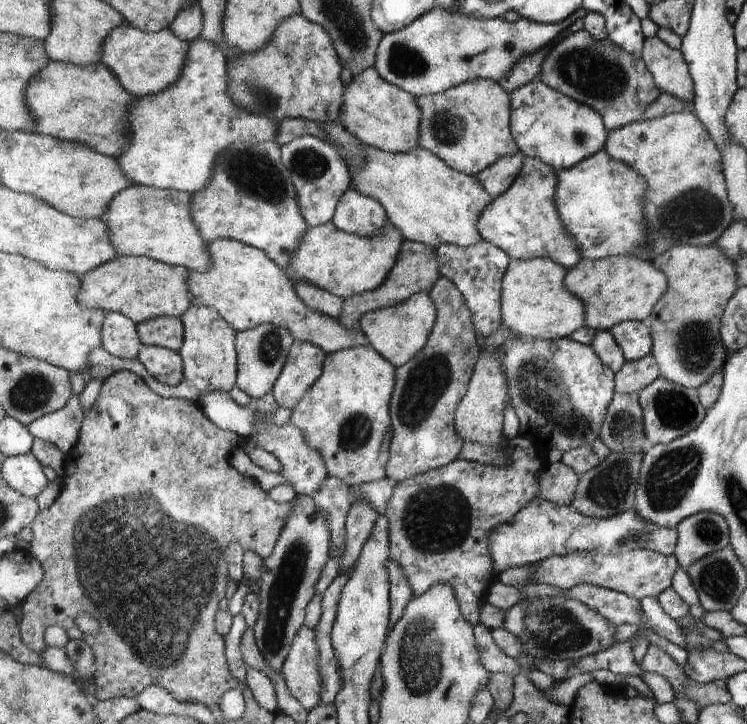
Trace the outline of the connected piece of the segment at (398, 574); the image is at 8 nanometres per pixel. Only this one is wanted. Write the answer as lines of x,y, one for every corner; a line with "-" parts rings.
390,558
387,562
387,571
390,577
391,620
388,630
388,634
390,634
392,626
400,620
408,602
413,597
413,592
402,568
396,562
392,562

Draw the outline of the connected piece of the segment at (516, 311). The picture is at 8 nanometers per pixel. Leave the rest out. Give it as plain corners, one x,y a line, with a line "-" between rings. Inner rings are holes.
547,257
515,260
507,268
502,285
502,322
522,340
556,341
570,337
586,325
583,302
566,288
568,269

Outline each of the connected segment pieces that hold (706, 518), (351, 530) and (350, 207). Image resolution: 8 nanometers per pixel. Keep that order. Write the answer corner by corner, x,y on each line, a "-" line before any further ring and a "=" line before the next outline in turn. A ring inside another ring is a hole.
699,511
682,520
675,528
679,532
679,540
674,555
684,569
731,544
727,521
711,511
=
354,498
345,523
346,548
344,554
340,556
340,574
348,572
354,566
364,544
371,538
378,517
374,505
368,505
365,501
356,501
=
351,187
339,201
332,224
348,233
379,235
387,227
387,220
387,212
378,200

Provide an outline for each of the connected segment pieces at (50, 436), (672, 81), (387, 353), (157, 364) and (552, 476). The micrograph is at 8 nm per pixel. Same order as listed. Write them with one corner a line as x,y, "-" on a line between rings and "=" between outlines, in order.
81,394
74,396
67,408
39,418
31,425
35,437
56,444
67,456
78,445
81,428
87,416
=
654,36
645,40
641,60
652,72
660,94
670,94
681,102
693,103
693,81
680,49
672,49
=
421,291
397,306
370,312
359,324
361,336
367,338
370,346
376,349
380,356
398,368
415,359
428,345
436,320
437,309
435,302
431,300
430,292
=
144,345
137,356
147,372
164,385
177,386
186,378
183,376
183,358
179,352
163,347
=
562,460
558,464
546,464
546,467
542,468
539,472
540,480
540,492
533,502
536,500
550,501
551,504
558,505
560,507
569,506
572,500
575,498
576,488
578,487
579,476
576,475
574,469
569,468
566,464
563,464

